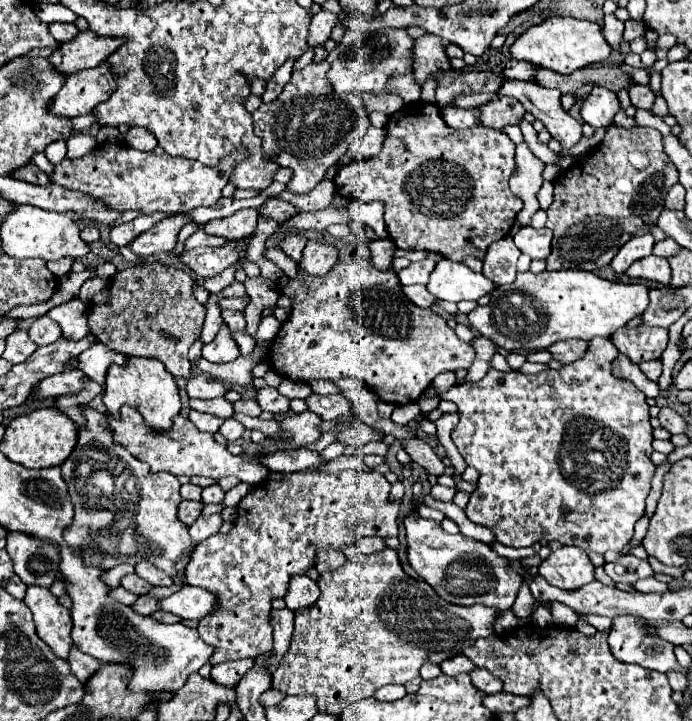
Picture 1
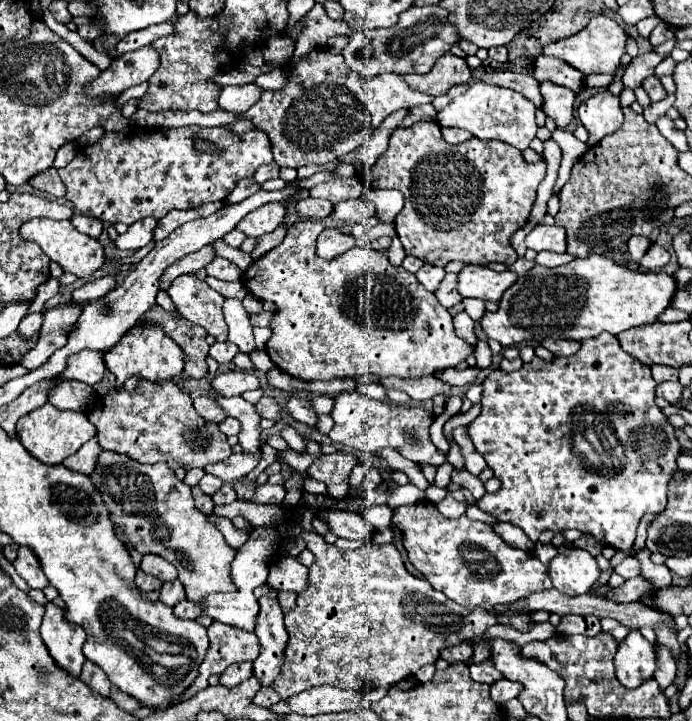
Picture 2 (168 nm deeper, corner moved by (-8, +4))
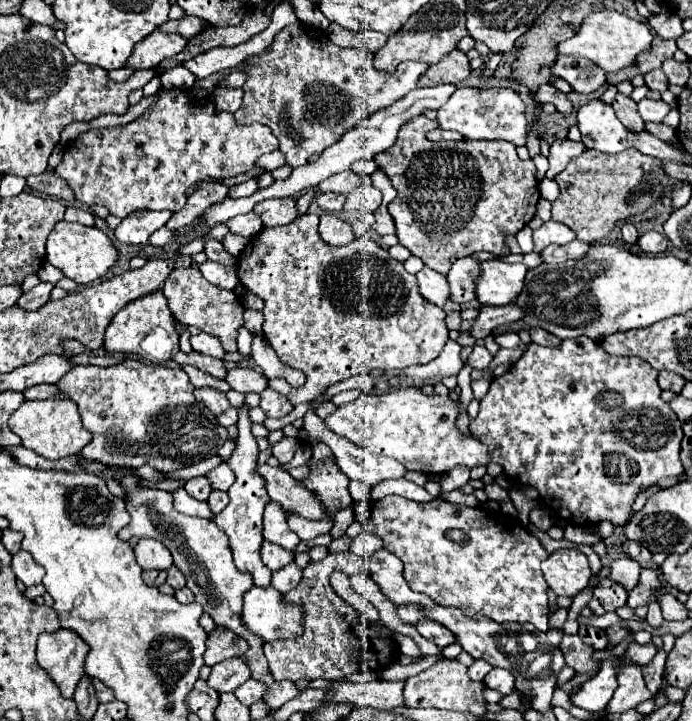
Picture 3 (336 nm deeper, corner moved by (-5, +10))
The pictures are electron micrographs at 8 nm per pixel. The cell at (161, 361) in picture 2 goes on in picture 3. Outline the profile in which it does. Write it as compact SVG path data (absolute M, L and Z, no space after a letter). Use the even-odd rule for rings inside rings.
M153 292L149 296L137 298L129 302L125 308L121 308L111 324L107 326L105 344L103 344L107 356L139 356L149 360L151 364L165 364L173 360L173 356L179 352L179 332L175 330L175 318L169 312L169 306L165 304L163 292Z

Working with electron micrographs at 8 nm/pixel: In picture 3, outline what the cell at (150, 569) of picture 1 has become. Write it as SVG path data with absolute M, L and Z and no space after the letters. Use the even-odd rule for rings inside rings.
M139 540L135 546L135 558L145 570L169 570L173 566L171 552L159 540Z

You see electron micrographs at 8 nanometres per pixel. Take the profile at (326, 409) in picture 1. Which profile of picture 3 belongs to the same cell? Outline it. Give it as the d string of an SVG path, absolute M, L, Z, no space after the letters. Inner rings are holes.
M397 388L385 394L361 394L357 400L339 406L329 418L325 418L325 424L337 432L339 436L345 436L353 444L381 456L389 456L399 460L407 470L419 470L423 474L443 474L451 470L457 464L463 466L477 466L477 464L489 464L489 450L485 444L481 444L477 438L471 434L465 436L455 428L455 420L459 414L459 404L453 402L451 398L443 396L425 396L421 390L415 388Z

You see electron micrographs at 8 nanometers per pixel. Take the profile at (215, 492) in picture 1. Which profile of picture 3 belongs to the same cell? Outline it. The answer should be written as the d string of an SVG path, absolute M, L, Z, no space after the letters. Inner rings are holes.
M213 490L207 502L209 502L209 506L211 506L211 512L213 512L213 514L219 514L219 512L229 504L229 496L227 496L227 492Z

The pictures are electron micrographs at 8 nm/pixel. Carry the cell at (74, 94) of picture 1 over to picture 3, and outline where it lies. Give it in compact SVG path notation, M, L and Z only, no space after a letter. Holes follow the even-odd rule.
M153 32L145 40L141 40L141 44L137 44L137 48L133 50L133 56L129 58L129 64L125 64L125 68L129 68L129 70L157 70L157 66L163 60L183 52L185 46L187 46L187 40L179 34Z

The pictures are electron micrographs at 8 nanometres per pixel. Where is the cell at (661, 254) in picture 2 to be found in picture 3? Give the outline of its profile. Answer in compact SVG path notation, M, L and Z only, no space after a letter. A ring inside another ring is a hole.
M655 230L651 232L645 232L641 238L639 238L639 248L641 252L645 254L651 254L651 256L659 256L659 254L665 254L667 250L667 238Z

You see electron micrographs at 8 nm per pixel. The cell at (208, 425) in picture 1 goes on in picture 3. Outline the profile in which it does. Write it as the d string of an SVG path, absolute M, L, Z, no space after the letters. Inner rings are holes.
M213 388L195 390L195 398L199 402L203 402L213 414L221 414L229 408L229 400L227 400L225 392L219 392L219 390L213 390Z

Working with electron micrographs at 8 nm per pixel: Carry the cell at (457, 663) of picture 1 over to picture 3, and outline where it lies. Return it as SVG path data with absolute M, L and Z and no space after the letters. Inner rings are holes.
M421 620L421 622L417 622L415 628L417 628L417 632L421 636L425 636L427 640L431 640L439 648L445 648L445 646L457 642L457 638L453 636L453 632L449 632L445 626L441 626L441 624L433 622L433 620Z

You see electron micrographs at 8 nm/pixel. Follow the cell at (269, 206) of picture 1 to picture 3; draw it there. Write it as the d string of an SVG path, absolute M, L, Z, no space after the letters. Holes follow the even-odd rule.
M319 194L315 198L315 202L319 204L319 208L323 212L339 212L343 208L345 196L343 194Z

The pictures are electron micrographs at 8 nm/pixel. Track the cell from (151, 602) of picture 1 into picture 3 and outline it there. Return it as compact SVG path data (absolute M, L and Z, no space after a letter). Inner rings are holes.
M171 566L171 568L167 570L167 584L171 584L175 590L179 590L179 588L185 586L185 578L183 578L183 574L179 572L177 566Z

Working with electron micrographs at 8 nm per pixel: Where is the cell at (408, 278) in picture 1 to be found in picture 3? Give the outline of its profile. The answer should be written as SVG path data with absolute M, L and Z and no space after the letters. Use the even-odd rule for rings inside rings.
M423 268L421 272L417 272L417 284L419 284L419 292L425 300L443 306L449 298L449 284L445 280L445 276L441 276L439 272L433 272L431 268Z

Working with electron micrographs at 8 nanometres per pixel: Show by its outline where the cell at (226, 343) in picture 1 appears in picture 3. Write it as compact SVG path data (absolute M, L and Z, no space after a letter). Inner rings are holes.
M201 332L197 336L191 336L191 346L193 346L193 350L197 350L201 354L207 354L207 356L213 356L213 358L223 358L225 356L225 350L221 348L221 340L217 340L215 336L207 336L205 332Z

